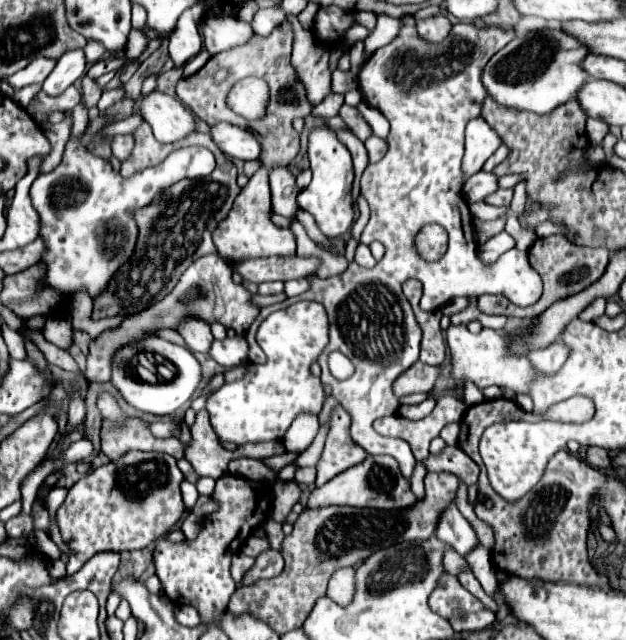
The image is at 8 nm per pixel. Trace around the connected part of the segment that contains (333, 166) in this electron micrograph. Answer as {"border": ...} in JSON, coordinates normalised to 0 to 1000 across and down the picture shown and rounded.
{"border":[[[524,198],[502,202],[495,208],[492,245],[495,245],[495,261],[502,277],[498,277],[498,286],[476,302],[476,320],[479,327],[489,327],[505,342],[511,361],[524,373],[534,373],[559,361],[569,345],[565,308],[562,308],[562,286],[565,286],[562,245],[559,245],[559,236],[537,217],[537,208]]]}

